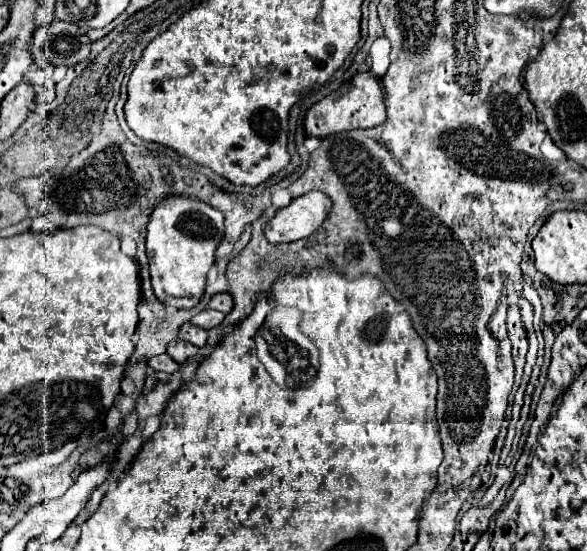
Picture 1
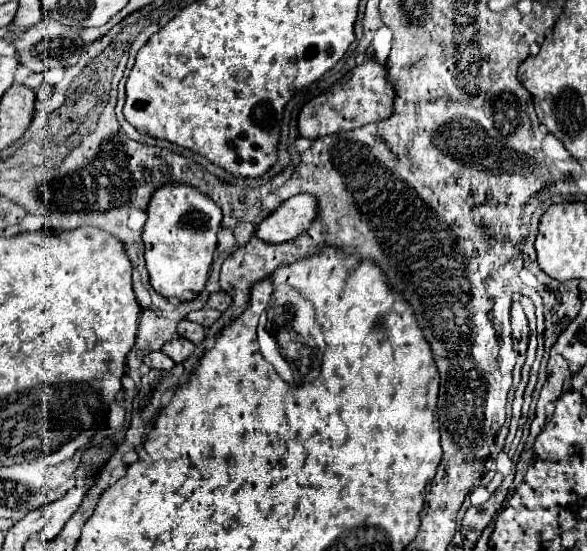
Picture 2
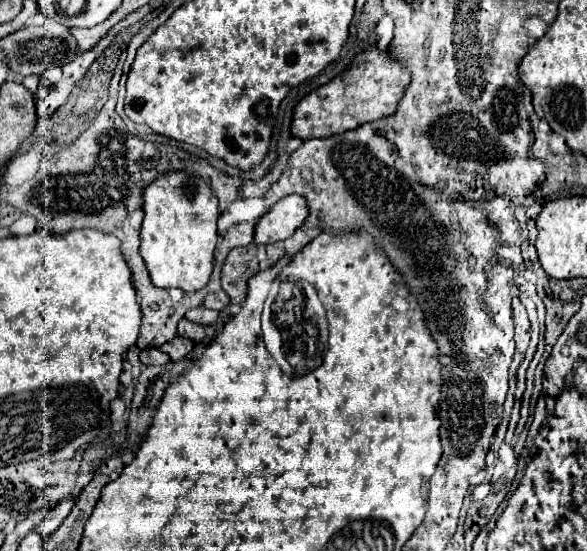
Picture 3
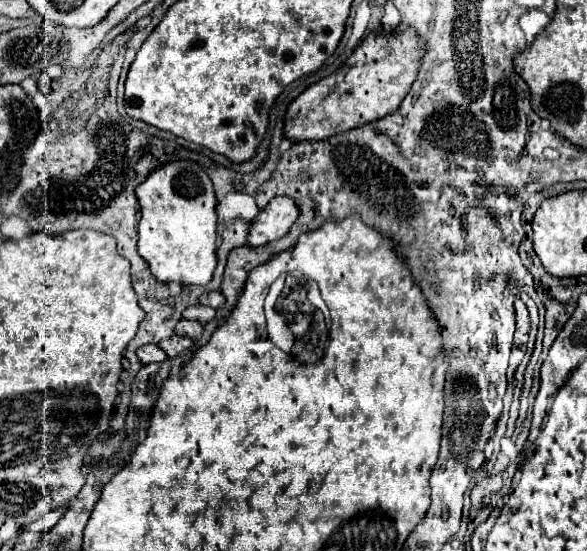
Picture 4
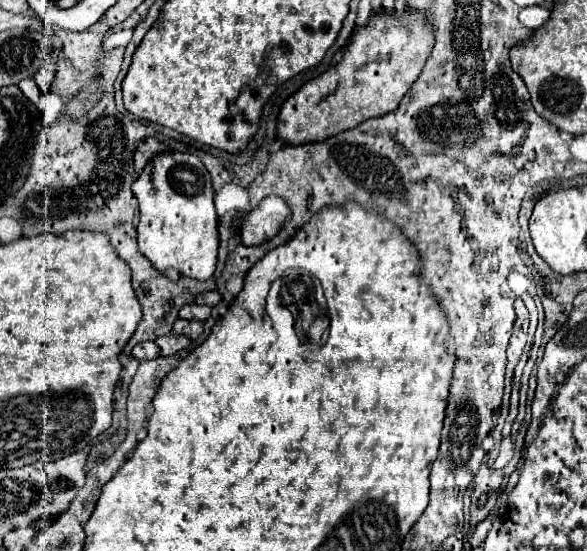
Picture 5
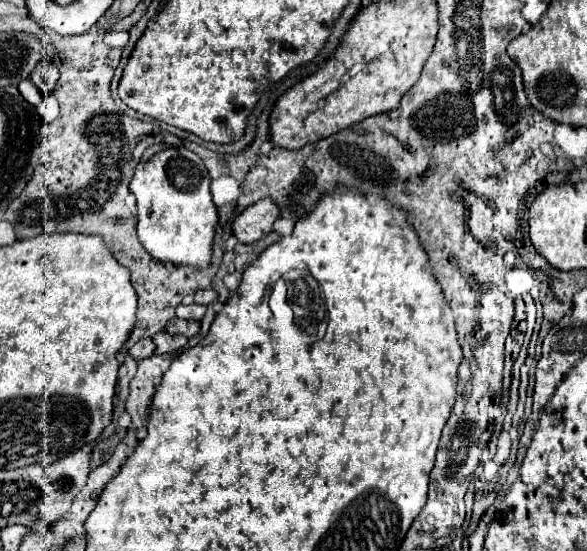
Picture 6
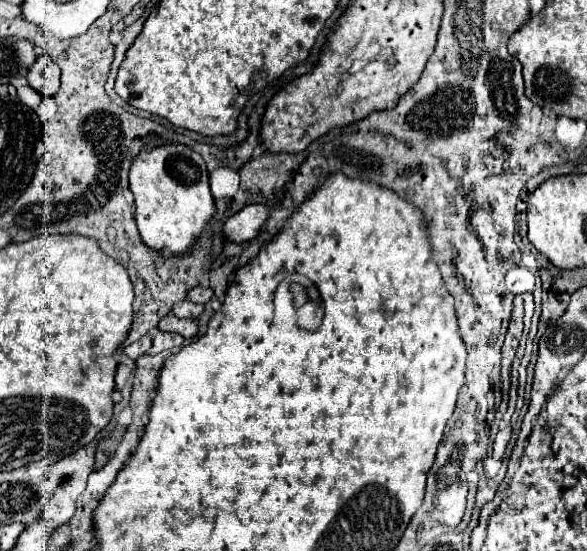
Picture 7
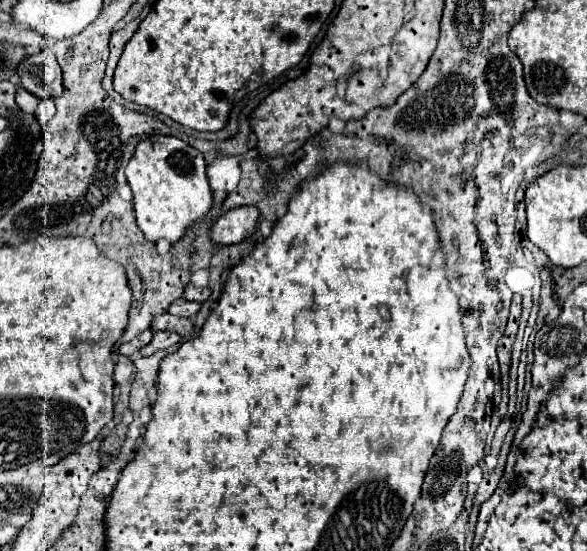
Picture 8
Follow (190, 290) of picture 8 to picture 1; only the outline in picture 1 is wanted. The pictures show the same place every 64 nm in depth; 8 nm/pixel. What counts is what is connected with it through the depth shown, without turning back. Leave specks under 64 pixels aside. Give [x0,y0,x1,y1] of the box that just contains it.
[208,292,234,314]

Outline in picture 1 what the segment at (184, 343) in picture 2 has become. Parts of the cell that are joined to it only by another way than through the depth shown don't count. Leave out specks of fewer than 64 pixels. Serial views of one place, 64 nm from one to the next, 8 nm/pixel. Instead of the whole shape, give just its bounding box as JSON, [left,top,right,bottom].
[166,340,198,364]

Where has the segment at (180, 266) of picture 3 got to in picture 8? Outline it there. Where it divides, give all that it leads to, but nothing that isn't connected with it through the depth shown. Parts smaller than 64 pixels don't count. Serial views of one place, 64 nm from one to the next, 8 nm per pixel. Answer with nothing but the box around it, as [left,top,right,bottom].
[126,136,212,242]

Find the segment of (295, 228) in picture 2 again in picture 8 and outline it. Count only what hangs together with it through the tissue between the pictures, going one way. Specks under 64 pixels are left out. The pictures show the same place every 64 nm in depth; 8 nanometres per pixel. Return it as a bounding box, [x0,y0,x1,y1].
[210,206,260,246]

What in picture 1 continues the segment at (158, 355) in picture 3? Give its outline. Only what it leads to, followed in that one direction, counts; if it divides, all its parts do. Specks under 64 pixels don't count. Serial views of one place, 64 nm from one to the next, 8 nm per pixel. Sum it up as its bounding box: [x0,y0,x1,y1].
[148,354,180,374]

